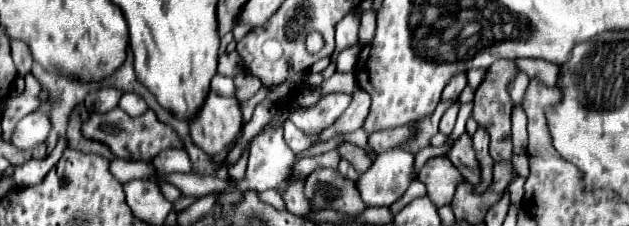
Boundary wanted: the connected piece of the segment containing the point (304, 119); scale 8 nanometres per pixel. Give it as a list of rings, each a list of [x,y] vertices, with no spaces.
[[[330,93],[330,95],[324,95],[312,107],[300,107],[296,113],[290,115],[290,119],[306,135],[318,135],[322,129],[330,127],[344,113],[350,101],[352,101],[352,95]]]

